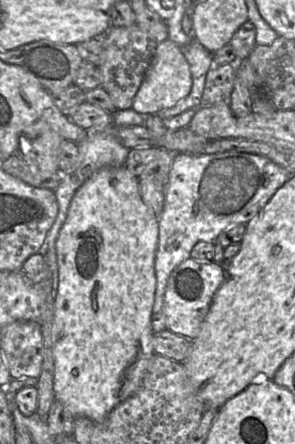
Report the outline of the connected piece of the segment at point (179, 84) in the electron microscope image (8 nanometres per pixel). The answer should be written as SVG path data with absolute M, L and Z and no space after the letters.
M166 39L157 46L131 108L142 115L156 114L161 110L171 108L189 95L192 83L190 66L180 46Z

